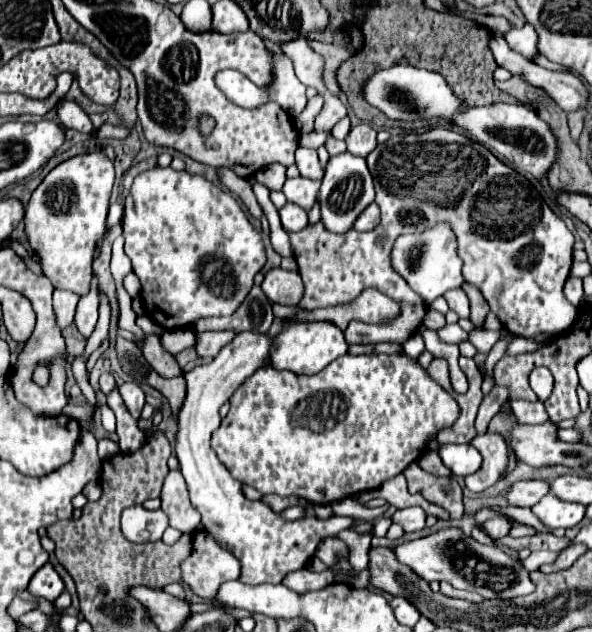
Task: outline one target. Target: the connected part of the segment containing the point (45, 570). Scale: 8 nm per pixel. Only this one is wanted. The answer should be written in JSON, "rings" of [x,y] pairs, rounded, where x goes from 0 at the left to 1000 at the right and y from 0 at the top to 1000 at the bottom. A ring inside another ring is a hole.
{"rings":[[[78,891],[68,903],[61,903],[61,910],[54,913],[51,926],[47,926],[47,935],[57,941],[57,945],[68,945],[68,948],[78,948],[84,954],[91,954],[101,938],[108,935],[108,922],[101,916],[101,910],[91,903],[91,897],[84,891]]]}

